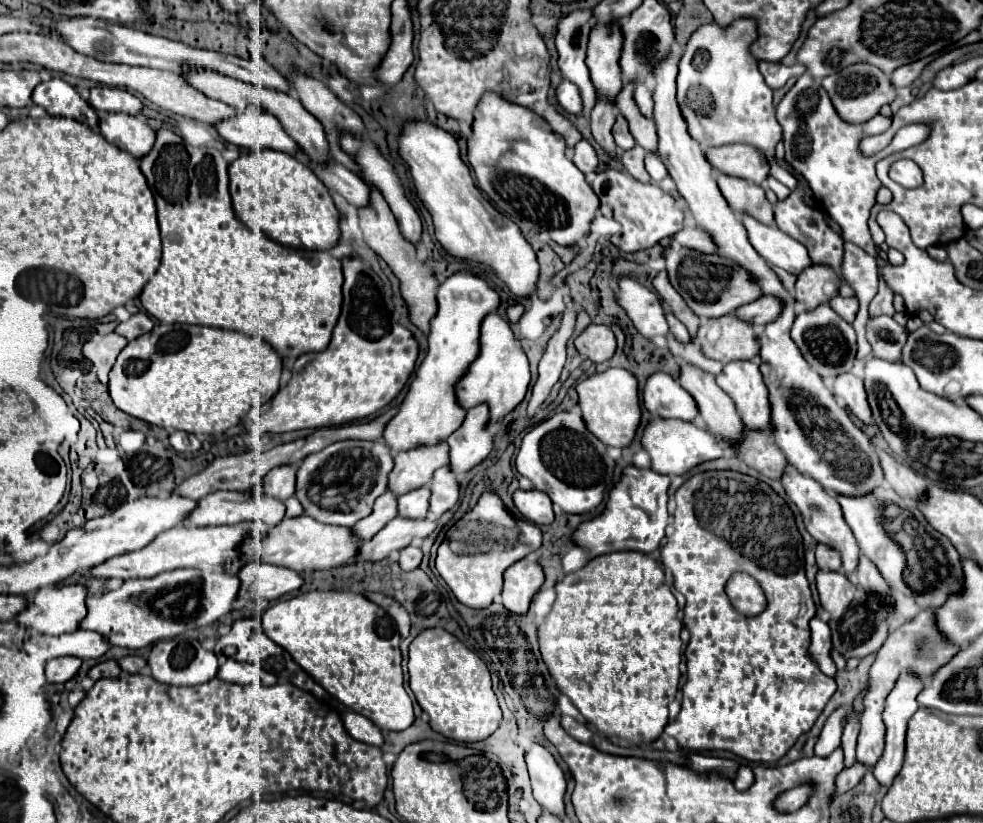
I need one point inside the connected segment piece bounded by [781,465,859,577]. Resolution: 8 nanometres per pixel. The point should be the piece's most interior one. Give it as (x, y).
(821, 514)

